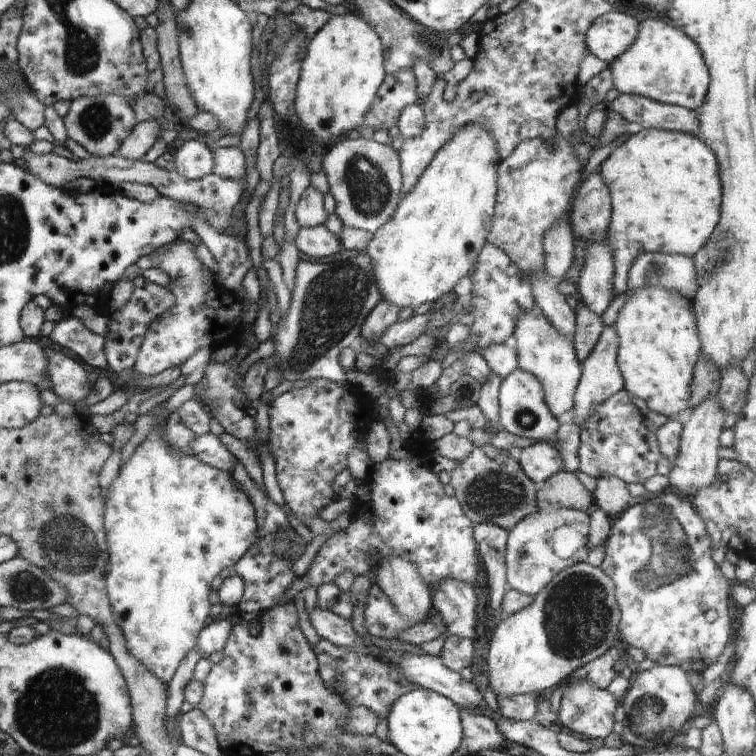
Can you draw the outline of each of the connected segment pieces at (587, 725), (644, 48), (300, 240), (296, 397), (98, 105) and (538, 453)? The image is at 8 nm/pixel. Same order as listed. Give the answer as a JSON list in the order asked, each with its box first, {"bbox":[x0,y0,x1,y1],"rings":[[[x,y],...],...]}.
[{"bbox":[558,680,620,740],"rings":[[[574,680],[561,688],[561,693],[558,718],[559,722],[568,730],[578,732],[588,738],[594,738],[594,740],[604,740],[612,732],[615,723],[614,713],[620,705],[620,701],[616,701],[616,698],[607,689],[598,690],[594,684],[590,684],[586,680]]]},{"bbox":[610,17,710,112],"rings":[[[664,17],[648,18],[639,24],[638,36],[634,40],[634,44],[610,63],[613,88],[616,88],[620,93],[635,94],[656,102],[684,107],[686,110],[697,112],[704,102],[710,82],[708,66],[704,62],[704,56],[702,56],[698,44],[692,38],[688,38],[674,24],[668,24]]]},{"bbox":[296,225,345,258],"rings":[[[324,225],[316,227],[300,227],[296,236],[299,252],[312,258],[328,258],[328,256],[345,256],[340,238],[336,238]]]},{"bbox":[269,378,369,524],"rings":[[[318,378],[303,388],[292,387],[287,392],[280,394],[269,406],[270,450],[276,467],[276,478],[283,492],[285,504],[292,510],[300,522],[308,524],[310,518],[318,516],[318,510],[332,502],[334,496],[333,482],[336,476],[347,468],[348,454],[360,443],[366,450],[366,434],[369,425],[358,420],[356,394],[352,394],[351,387],[342,387],[330,380]]]},{"bbox":[63,94,136,157],"rings":[[[102,94],[95,97],[80,97],[71,101],[68,114],[63,118],[66,134],[74,142],[78,142],[90,154],[108,157],[113,155],[129,138],[129,134],[136,128],[134,109],[127,98],[116,94]]]},{"bbox":[517,441,563,484],"rings":[[[535,441],[534,444],[524,447],[517,461],[528,478],[539,484],[563,469],[558,450],[546,441]]]}]

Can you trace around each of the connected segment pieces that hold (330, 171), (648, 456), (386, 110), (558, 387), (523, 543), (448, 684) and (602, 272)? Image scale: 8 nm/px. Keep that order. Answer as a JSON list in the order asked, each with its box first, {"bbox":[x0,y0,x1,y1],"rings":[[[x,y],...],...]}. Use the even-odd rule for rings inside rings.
[{"bbox":[321,137,403,234],"rings":[[[343,137],[327,148],[321,166],[328,179],[329,192],[335,200],[335,212],[343,226],[374,234],[392,218],[401,199],[403,184],[400,157],[393,147],[374,139]]]},{"bbox":[579,389,661,485],"rings":[[[622,389],[598,404],[586,422],[580,426],[579,470],[600,478],[614,474],[627,485],[644,482],[656,474],[656,464],[661,457],[658,441],[653,430],[645,423],[645,414],[630,400],[630,394]]]},{"bbox":[359,70,419,131],"rings":[[[411,70],[399,71],[396,76],[387,76],[380,85],[359,130],[361,127],[370,126],[375,131],[388,131],[396,126],[402,110],[419,101],[416,88],[416,78]]]},{"bbox":[513,310,581,420],"rings":[[[537,310],[526,312],[518,318],[513,336],[516,339],[519,368],[538,379],[550,412],[560,420],[574,406],[575,390],[581,377],[581,362],[576,356],[573,342],[562,336]]]},{"bbox":[506,508,590,596],"rings":[[[574,508],[556,509],[554,512],[536,511],[522,518],[509,531],[506,554],[507,583],[510,588],[536,596],[559,572],[587,560],[590,513]]]},{"bbox":[398,653,486,710],"rings":[[[406,653],[398,666],[406,680],[444,695],[459,707],[473,710],[486,706],[480,687],[462,679],[459,672],[446,668],[437,656]]]},{"bbox":[577,242,615,316],"rings":[[[584,242],[586,262],[578,280],[577,296],[584,306],[594,314],[602,316],[614,295],[615,262],[612,262],[610,248],[604,242]]]}]

